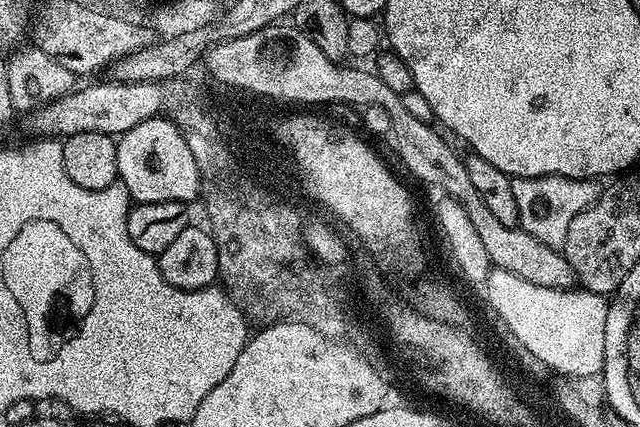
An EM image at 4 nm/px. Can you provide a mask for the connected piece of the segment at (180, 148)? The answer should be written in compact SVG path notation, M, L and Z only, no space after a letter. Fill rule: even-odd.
M159 116L149 118L136 128L128 128L117 139L118 145L118 177L121 185L126 187L131 199L135 203L140 202L185 202L193 203L194 197L199 197L203 189L201 172L197 170L196 160L192 156L192 151L185 143L184 136L178 131L177 124L171 122L169 117Z

